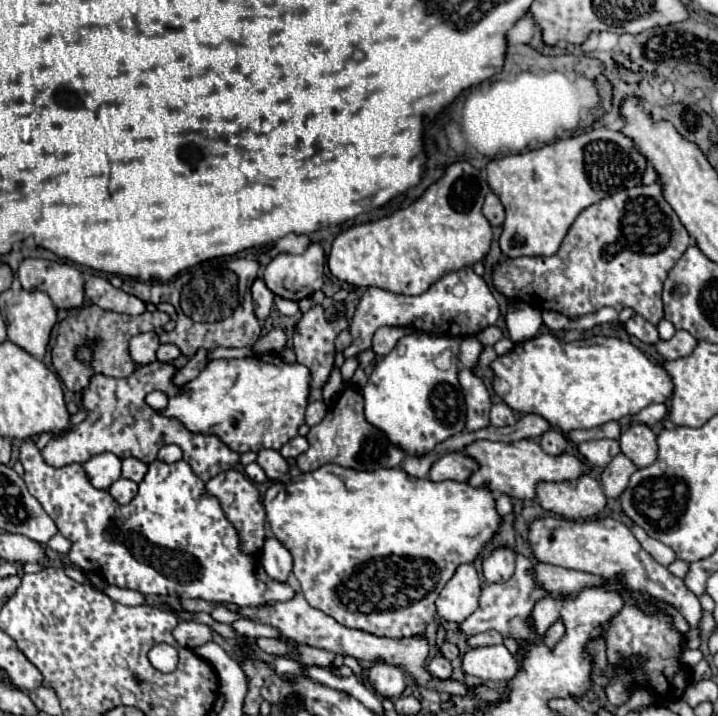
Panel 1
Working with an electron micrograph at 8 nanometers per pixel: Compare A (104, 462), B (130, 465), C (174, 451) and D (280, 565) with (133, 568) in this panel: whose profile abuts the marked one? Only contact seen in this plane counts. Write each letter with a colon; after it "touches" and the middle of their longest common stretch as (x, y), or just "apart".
A: touches (88, 480)
B: touches (145, 474)
C: touches (167, 462)
D: touches (267, 573)

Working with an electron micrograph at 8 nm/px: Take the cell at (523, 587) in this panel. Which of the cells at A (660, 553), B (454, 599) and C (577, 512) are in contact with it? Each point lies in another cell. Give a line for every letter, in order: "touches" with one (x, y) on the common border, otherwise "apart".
A: apart
B: touches (476, 608)
C: apart

